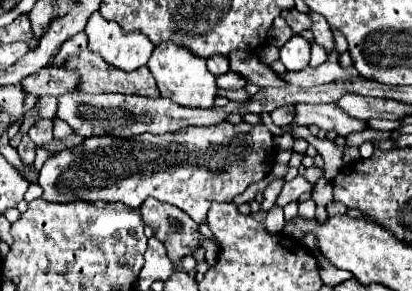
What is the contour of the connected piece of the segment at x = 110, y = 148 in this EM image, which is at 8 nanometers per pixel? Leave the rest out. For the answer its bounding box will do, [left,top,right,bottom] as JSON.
[38,120,274,225]

